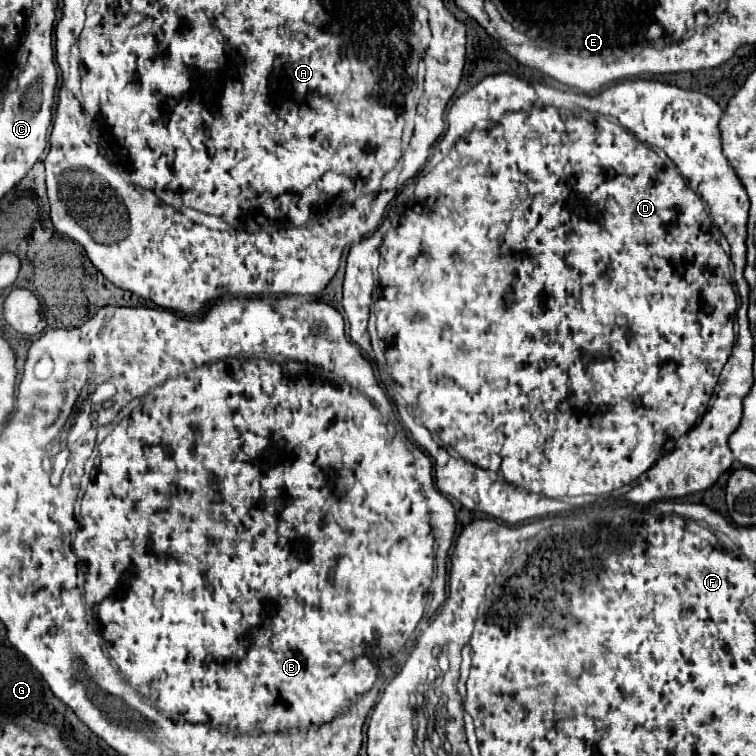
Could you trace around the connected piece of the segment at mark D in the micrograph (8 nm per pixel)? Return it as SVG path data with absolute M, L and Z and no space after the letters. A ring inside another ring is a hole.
M493 74L493 76L485 76L485 78L483 78L483 80L481 80L481 82L479 82L479 84L477 84L477 86L473 86L473 88L471 88L471 90L469 90L469 92L465 92L465 94L463 94L463 96L459 96L459 98L457 98L457 100L455 100L455 102L453 102L453 106L451 106L451 108L449 108L449 114L447 114L447 124L449 124L449 126L447 126L447 132L445 132L445 134L443 134L443 138L441 138L441 140L439 140L439 144L437 144L437 146L435 146L435 152L433 152L433 156L431 156L431 160L429 160L429 162L427 162L427 164L431 164L431 166L425 166L425 168L423 168L423 172L421 172L421 174L417 174L417 178L413 178L413 180L411 180L411 182L409 182L409 184L407 184L407 186L403 186L403 188L401 188L401 190L399 190L399 194L397 194L397 198L395 198L395 200L393 200L393 206L391 206L391 210L389 210L389 214L387 214L387 220L385 220L385 222L383 222L383 226L381 226L381 228L379 228L379 230L377 230L377 232L375 232L375 234L373 234L373 236L369 236L369 238L367 238L367 240L361 240L361 242L357 242L357 244L353 244L353 246L351 246L351 250L349 250L349 256L347 256L347 272L345 272L345 282L343 282L343 310L345 310L345 314L347 314L347 320L349 320L349 336L351 336L351 340L353 340L353 342L355 342L355 344L357 344L357 346L359 346L359 348L361 348L361 350L365 350L365 352L367 352L367 354L370 354L370 356L369 356L369 355L367 355L367 354L365 354L365 356L367 356L367 357L368 357L368 358L369 358L369 359L370 359L370 360L371 360L371 361L372 361L372 362L373 362L373 363L375 363L375 364L376 364L376 366L377 366L377 367L378 367L378 369L379 369L379 367L387 367L387 372L389 372L389 374L380 374L380 377L384 377L384 379L387 379L387 381L383 381L383 384L384 384L384 385L385 385L385 389L386 389L386 386L388 386L388 387L387 387L387 394L388 394L388 396L389 396L389 397L390 397L390 399L391 399L391 400L392 400L392 401L393 401L393 402L395 402L395 400L396 400L396 397L401 397L401 398L403 398L403 400L405 400L405 402L407 402L407 406L409 406L409 412L408 412L408 411L407 411L407 409L406 409L406 408L405 408L405 407L400 407L400 408L399 408L399 409L398 409L398 412L399 412L399 416L400 416L400 419L401 419L401 422L402 422L402 423L403 423L403 424L404 424L404 426L405 426L405 427L406 427L406 428L407 428L407 430L408 430L408 429L409 429L409 430L411 430L411 434L413 434L413 438L415 438L415 440L417 440L417 444L419 444L419 446L421 446L421 448L423 448L423 450L425 450L425 452L427 452L427 454L429 454L429 456L431 456L431 458L433 458L433 462L435 462L435 486L437 486L437 490L441 490L441 494L445 494L445 496L451 496L451 498L455 498L455 500L459 500L459 502L461 502L461 504L463 504L463 506L465 506L465 508L469 508L469 510L479 510L479 512L482 512L482 513L484 513L484 514L485 514L485 515L487 515L487 516L489 516L489 517L491 517L491 518L494 518L494 519L497 519L497 520L498 520L498 521L500 521L500 522L507 522L507 524L519 524L519 522L523 522L523 520L529 520L529 518L537 518L537 516L547 516L547 514L557 514L557 512L563 512L563 510L569 510L569 506L567 506L567 504L565 504L565 502L561 502L561 500L549 500L549 498L563 498L563 496L577 496L577 494L593 494L593 496L597 496L597 494L607 494L607 492L611 492L611 490L615 490L615 488L621 488L621 486L625 486L625 484L629 484L629 482L633 482L633 480L635 480L635 478L637 478L637 480L635 480L635 484L633 484L633 488L631 488L631 490L629 490L629 492L627 492L627 494L625 494L625 498L627 498L627 500L629 500L629 501L630 501L630 502L632 502L632 503L634 503L634 504L641 504L641 505L643 505L643 506L646 506L646 505L647 505L647 504L649 504L649 502L651 502L651 500L661 500L661 498L683 498L683 496L687 496L687 494L693 494L693 492L699 492L699 490L707 490L707 488L709 488L709 486L711 486L711 484L715 484L715 482L717 482L717 478L719 478L719 476L721 476L721 474L723 474L723 472L725 472L725 470L729 470L729 468L731 468L731 462L733 462L733 454L731 454L731 448L729 448L729 444L727 444L727 440L729 440L729 436L731 436L731 434L733 434L733 432L735 432L735 428L737 428L737 426L739 426L739 420L741 420L741 414L743 414L743 404L741 404L741 402L743 402L743 398L745 398L745 396L747 396L747 392L749 392L749 390L751 390L751 386L753 386L753 374L751 374L751 364L753 364L753 338L751 338L751 332L749 332L749 328L750 328L750 326L749 326L749 319L748 319L748 315L747 315L747 311L748 311L748 306L749 306L749 284L747 284L747 282L745 282L745 278L744 278L744 275L743 275L743 274L744 274L744 270L745 270L745 252L747 252L747 246L745 246L745 240L747 240L747 210L749 210L749 198L747 198L747 194L745 194L745 186L743 186L743 184L741 184L741 182L739 182L739 176L737 176L737 174L735 174L735 170L733 170L733 166L731 166L731 164L729 164L729 160L727 160L727 158L725 158L725 154L723 154L723 148L721 148L721 132L719 132L719 120L721 120L721 116L723 116L723 110L721 110L721 108L719 108L719 106L717 106L717 102L715 102L715 100L711 100L711 98L709 98L709 96L705 96L705 94L701 94L701 92L693 92L693 90L683 90L683 88L677 88L677 86L673 86L673 84L663 84L663 82L661 82L661 81L657 81L657 80L646 80L646 79L641 79L641 78L638 78L638 79L637 79L637 80L625 80L625 82L617 82L617 84L613 84L613 86L609 86L609 88L607 88L607 90L603 90L603 92L601 92L601 94L597 94L597 96L589 96L589 94L595 94L595 93L597 93L597 92L599 92L599 88L597 88L597 90L593 90L593 92L583 92L583 90L579 90L579 88L575 88L575 86L569 86L569 87L570 87L570 88L571 88L571 89L575 89L575 90L577 90L577 92L582 92L582 93L586 93L586 94L573 94L573 92L569 92L569 91L563 91L563 90L555 90L555 88L549 88L549 86L545 86L545 85L544 85L544 84L533 84L533 86L531 86L531 84L529 84L529 82L525 82L525 79L524 79L524 78L521 78L521 77L519 77L519 76L516 76L516 75L514 75L514 74ZM371 313L372 313L372 314L374 314L374 315L375 315L375 316L376 316L376 330L377 330L377 334L378 334L378 339L379 339L379 345L380 345L380 348L382 348L382 349L383 349L383 350L384 350L384 356L385 356L385 362L383 362L383 364L384 364L384 365L382 365L382 364L380 364L380 362L377 362L377 361L376 361L376 359L375 359L375 357L376 357L376 352L375 352L375 351L374 351L374 348L373 348L373 346L372 346L372 343L371 343L371 338L370 338L370 335L369 335L369 332L367 332L367 320L369 320L369 316L370 316L370 314L371 314ZM727 358L729 358L729 372L727 372L727 378L725 378L725 380L723 380L723 384L721 384L721 386L719 386L719 388L717 388L717 392L715 392L715 398L713 398L713 402L711 402L711 406L709 406L709 400L711 400L711 394L713 394L713 388L715 388L715 386L717 386L717 380L719 380L719 374L721 374L721 370L723 370L723 366L725 366L725 362L727 362ZM437 400L441 400L441 402L443 402L443 404L447 404L447 406L437 406Z

